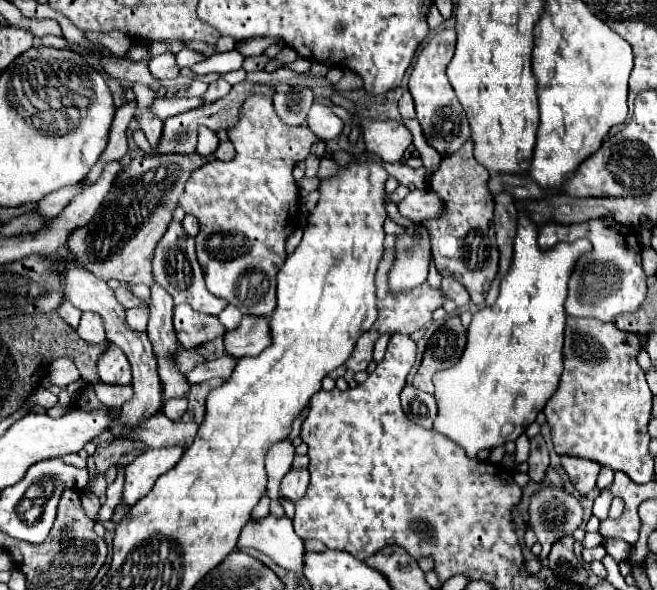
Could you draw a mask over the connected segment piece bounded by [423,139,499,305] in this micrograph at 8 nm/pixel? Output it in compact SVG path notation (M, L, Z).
M469 139L467 145L459 149L459 153L445 157L441 161L441 167L433 173L431 189L445 199L445 213L423 223L427 225L427 229L431 229L433 259L437 271L443 277L455 275L455 279L461 281L475 305L485 303L487 289L499 269L499 249L493 229L493 195L485 187L487 179L489 171L475 161L473 143Z

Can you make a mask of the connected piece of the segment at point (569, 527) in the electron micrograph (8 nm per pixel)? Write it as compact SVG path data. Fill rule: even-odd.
M543 487L531 499L531 529L537 533L543 545L543 559L547 557L551 545L563 537L571 535L583 517L579 501L563 489Z

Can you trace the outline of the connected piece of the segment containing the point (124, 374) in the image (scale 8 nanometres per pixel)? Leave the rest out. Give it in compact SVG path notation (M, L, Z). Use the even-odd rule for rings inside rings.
M109 343L107 349L99 355L97 373L103 383L111 385L131 385L131 367L125 353L115 345Z

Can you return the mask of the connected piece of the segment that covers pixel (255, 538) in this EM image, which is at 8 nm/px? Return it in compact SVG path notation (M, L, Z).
M267 515L263 519L251 519L239 537L237 547L253 547L265 555L269 555L277 565L287 571L301 573L303 571L303 553L305 545L301 537L293 531L291 519Z

